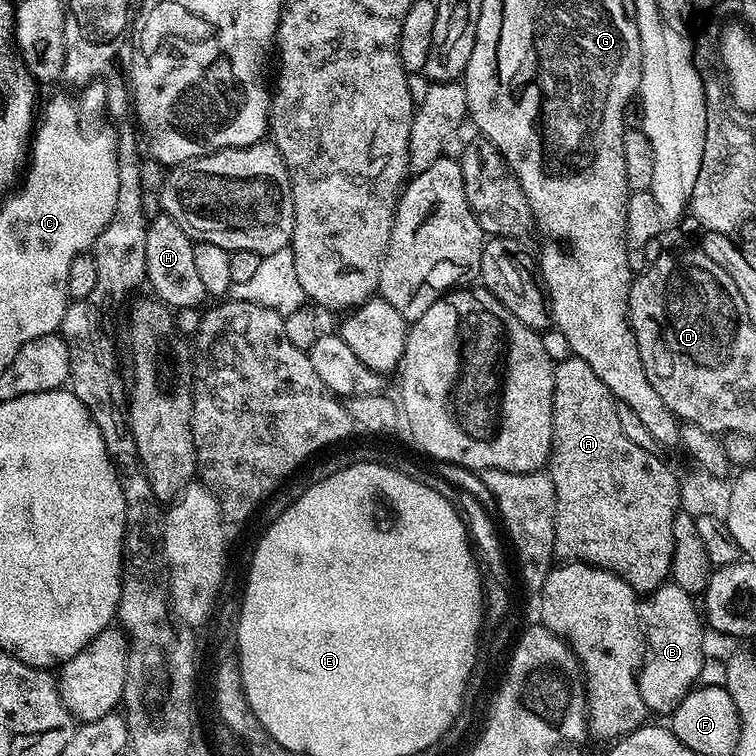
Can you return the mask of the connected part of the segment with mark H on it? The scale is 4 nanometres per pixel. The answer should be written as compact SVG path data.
M163 214L149 219L146 230L146 270L147 287L152 287L155 299L173 310L196 310L206 300L208 291L202 286L198 269L194 262L194 241L191 236L174 222L174 218Z

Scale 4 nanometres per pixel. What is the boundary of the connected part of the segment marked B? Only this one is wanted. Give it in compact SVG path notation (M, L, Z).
M666 582L661 588L655 588L647 593L646 598L639 601L640 623L644 629L646 651L644 662L640 666L640 693L642 702L649 713L656 712L664 718L671 717L673 710L680 705L682 698L686 698L693 688L697 687L700 671L704 668L704 632L706 624L702 619L701 609L694 601L693 593L682 590L682 586Z

